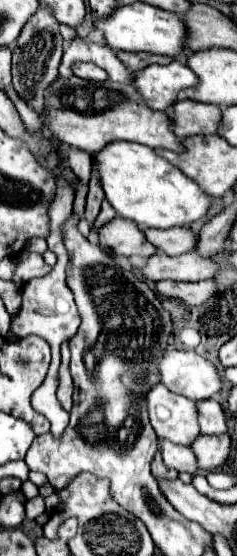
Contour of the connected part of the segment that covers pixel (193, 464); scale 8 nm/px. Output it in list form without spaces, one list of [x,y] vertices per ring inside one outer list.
[[[160,440],[160,450],[164,456],[164,464],[168,468],[176,468],[178,472],[190,472],[190,474],[198,472],[198,460],[190,446],[178,446],[172,444],[170,440]]]

